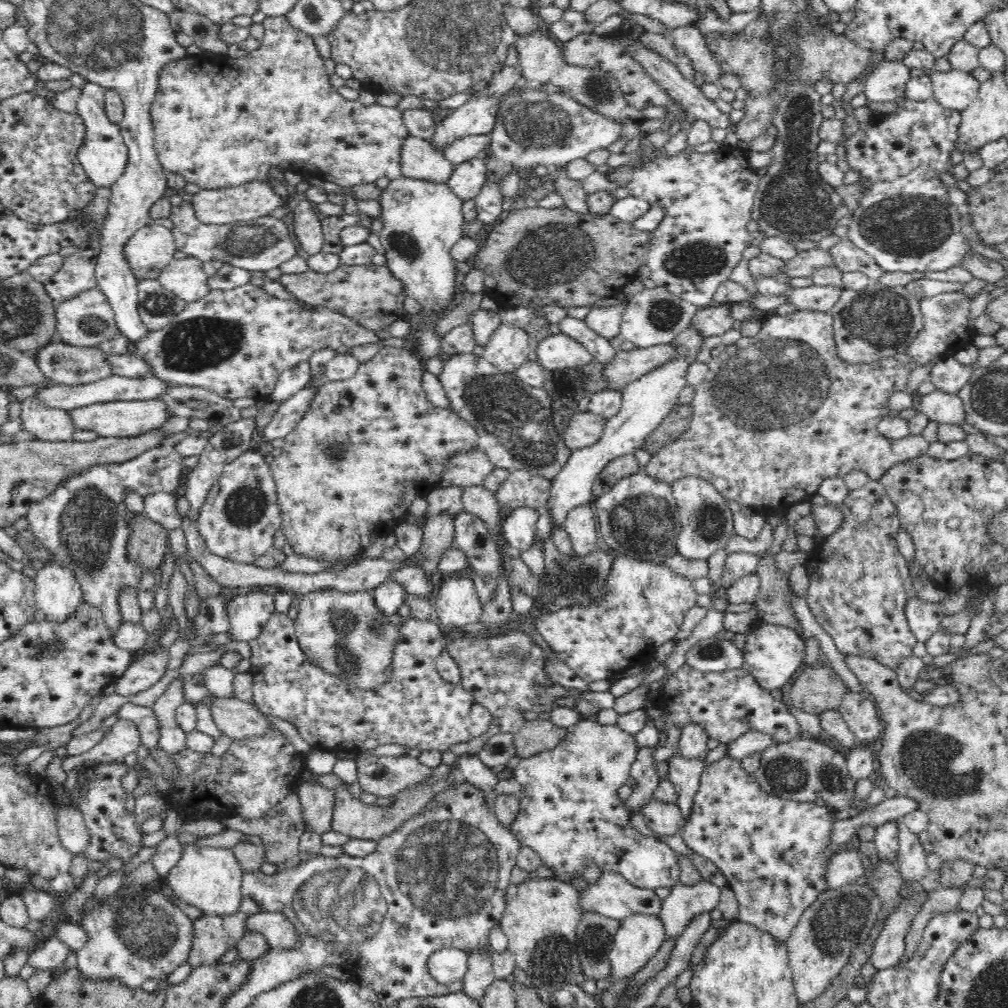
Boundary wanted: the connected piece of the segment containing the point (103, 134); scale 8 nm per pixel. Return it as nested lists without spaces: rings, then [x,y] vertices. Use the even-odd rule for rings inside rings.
[[[87,82],[81,88],[77,102],[77,113],[86,127],[84,142],[80,145],[77,157],[86,172],[89,181],[97,188],[112,188],[118,178],[124,174],[129,161],[129,150],[121,135],[119,123],[112,123],[104,107],[106,88],[99,84]]]

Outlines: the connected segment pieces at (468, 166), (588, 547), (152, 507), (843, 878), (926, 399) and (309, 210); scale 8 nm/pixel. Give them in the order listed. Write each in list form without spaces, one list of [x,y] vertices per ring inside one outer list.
[[[482,150],[476,158],[454,165],[455,170],[449,179],[450,189],[462,201],[475,200],[486,181],[485,159],[488,151]]]
[[[589,505],[576,506],[566,514],[564,528],[577,556],[586,556],[599,549],[597,523]]]
[[[156,492],[143,497],[143,513],[150,520],[161,524],[168,532],[175,528],[180,528],[183,518],[176,509],[177,497],[166,492]]]
[[[858,846],[851,851],[842,851],[830,857],[826,883],[828,889],[838,889],[855,881],[862,881],[867,877],[861,858],[857,853]]]
[[[937,390],[920,396],[919,411],[939,424],[962,424],[966,418],[963,400],[957,395]]]
[[[307,199],[293,204],[293,207],[294,232],[298,242],[309,255],[319,254],[323,251],[324,234],[318,212]]]

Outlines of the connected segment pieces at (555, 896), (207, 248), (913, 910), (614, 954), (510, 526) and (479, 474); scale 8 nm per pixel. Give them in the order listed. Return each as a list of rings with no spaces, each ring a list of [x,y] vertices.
[[[534,876],[517,887],[509,888],[505,897],[506,906],[500,923],[509,939],[507,949],[515,956],[515,966],[526,972],[532,985],[544,988],[550,993],[560,990],[565,984],[576,983],[576,976],[582,972],[582,965],[576,954],[576,932],[583,915],[578,890],[571,883],[556,878]]]
[[[182,202],[171,209],[174,228],[171,229],[177,250],[194,257],[200,262],[220,261],[250,272],[260,270],[266,272],[278,268],[297,256],[296,244],[290,238],[290,230],[286,222],[274,216],[258,218],[254,221],[236,222],[232,224],[203,224],[196,217],[192,202]]]
[[[924,889],[922,892],[909,892],[908,896],[898,904],[898,908],[890,914],[878,940],[874,943],[869,958],[876,970],[893,968],[899,964],[905,951],[907,934],[911,930],[914,917],[926,902],[928,895],[930,893]]]
[[[634,914],[620,922],[620,929],[616,932],[611,951],[608,953],[610,959],[609,976],[612,980],[620,982],[624,978],[634,976],[638,970],[642,970],[648,960],[658,952],[665,942],[665,926],[659,916],[653,914]]]
[[[518,507],[501,520],[501,531],[511,548],[528,550],[536,540],[538,510],[530,507]]]
[[[478,445],[476,447],[474,451],[458,454],[446,464],[438,487],[484,486],[486,478],[492,474],[495,466],[483,450]]]

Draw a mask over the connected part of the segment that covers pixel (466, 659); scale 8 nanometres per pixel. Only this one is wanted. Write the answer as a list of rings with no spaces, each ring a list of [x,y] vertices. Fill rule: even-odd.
[[[514,629],[506,635],[495,635],[486,638],[475,637],[470,639],[469,637],[462,637],[461,639],[448,639],[445,649],[450,652],[452,659],[461,671],[461,686],[467,692],[470,692],[481,706],[486,707],[493,717],[493,726],[482,737],[468,742],[453,744],[450,751],[455,755],[477,755],[486,746],[488,740],[496,736],[496,734],[511,733],[512,735],[516,735],[524,727],[526,722],[525,718],[523,718],[524,712],[527,712],[528,709],[533,709],[537,713],[551,713],[554,708],[558,707],[555,705],[555,700],[558,698],[576,697],[575,706],[572,709],[578,710],[576,704],[583,699],[582,692],[556,684],[546,676],[546,672],[544,672],[546,660],[558,660],[558,657],[552,653],[550,648],[548,651],[544,651],[542,647],[533,641],[533,637],[530,638],[528,633]]]

